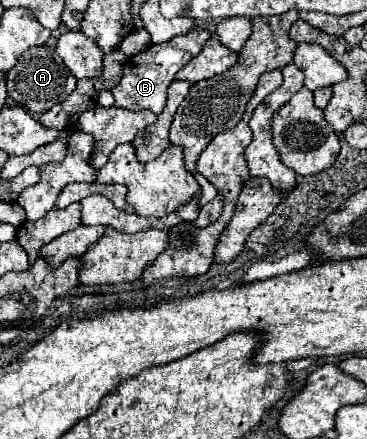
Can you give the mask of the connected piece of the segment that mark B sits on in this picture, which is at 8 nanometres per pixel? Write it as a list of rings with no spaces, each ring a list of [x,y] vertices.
[[[195,28],[189,34],[177,36],[169,42],[151,44],[141,54],[127,58],[127,62],[123,66],[121,82],[111,90],[111,94],[115,98],[115,106],[127,108],[127,110],[151,110],[155,114],[161,114],[165,100],[167,100],[167,86],[173,82],[175,74],[201,52],[203,44],[209,38],[211,38],[211,34],[207,30]]]

